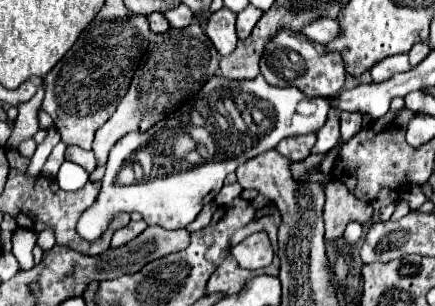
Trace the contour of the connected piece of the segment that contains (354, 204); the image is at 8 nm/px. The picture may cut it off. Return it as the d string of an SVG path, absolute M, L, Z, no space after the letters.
M332 178L326 184L326 206L324 206L326 240L342 238L348 222L358 220L366 224L370 216L372 216L372 206L364 200L358 200L338 178Z

